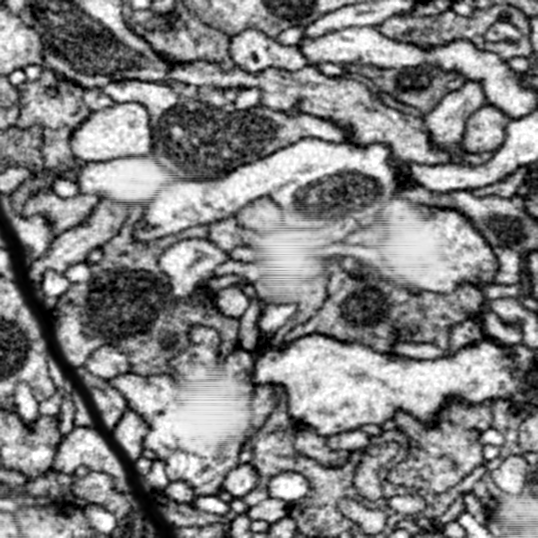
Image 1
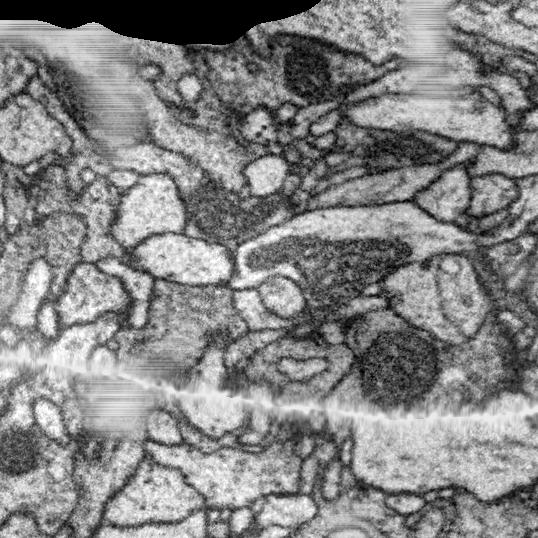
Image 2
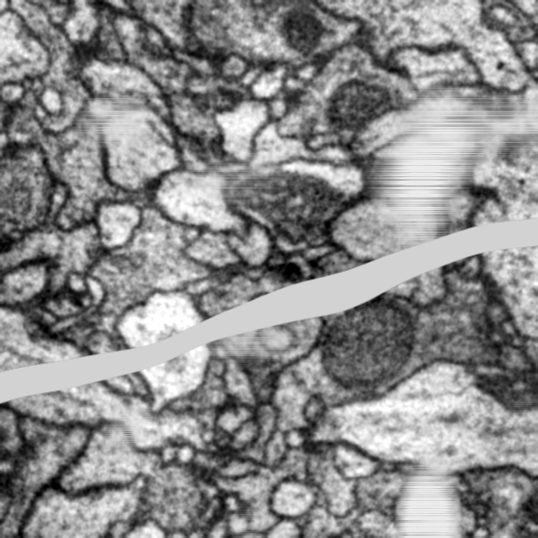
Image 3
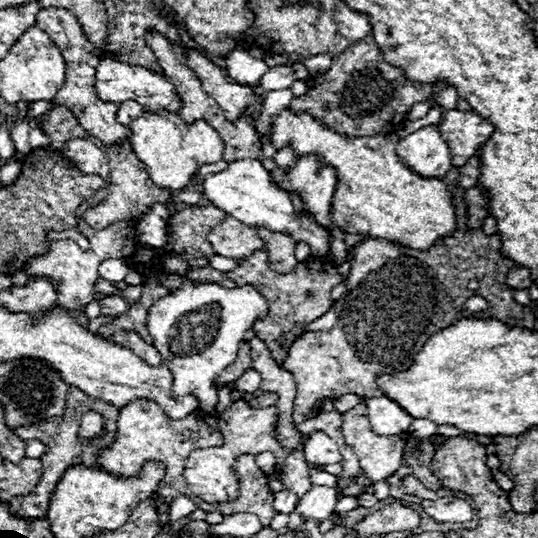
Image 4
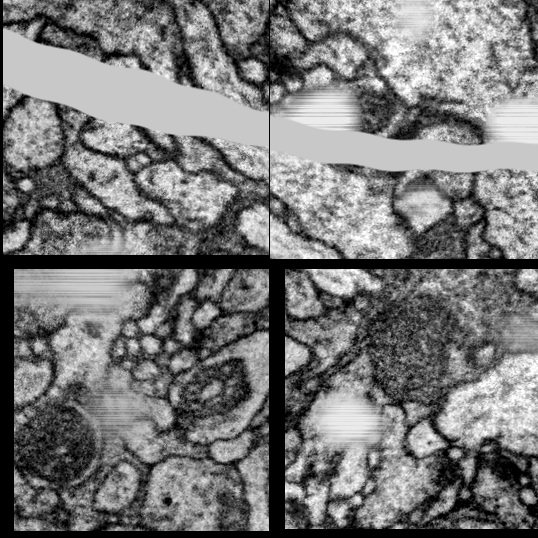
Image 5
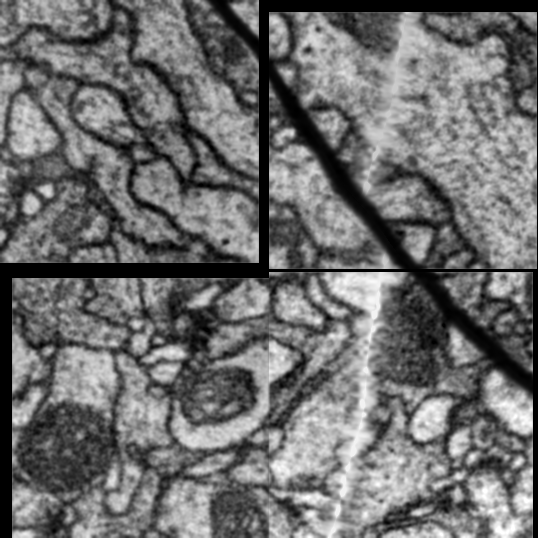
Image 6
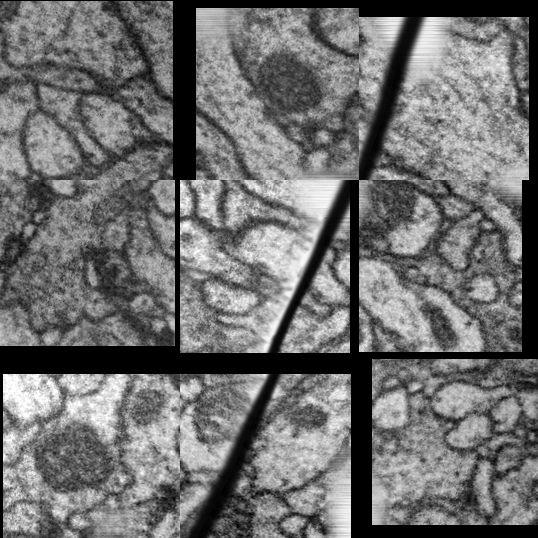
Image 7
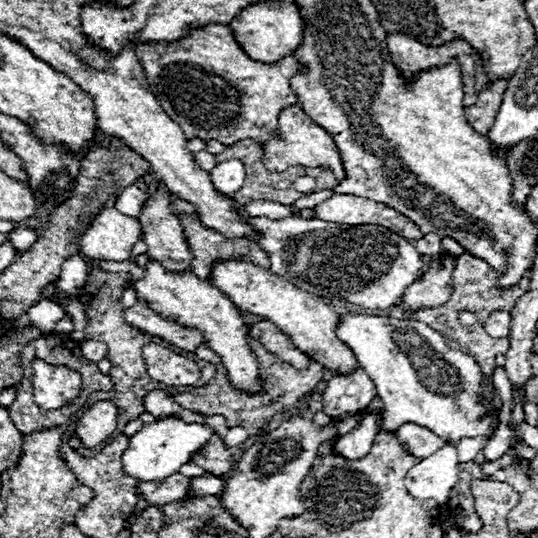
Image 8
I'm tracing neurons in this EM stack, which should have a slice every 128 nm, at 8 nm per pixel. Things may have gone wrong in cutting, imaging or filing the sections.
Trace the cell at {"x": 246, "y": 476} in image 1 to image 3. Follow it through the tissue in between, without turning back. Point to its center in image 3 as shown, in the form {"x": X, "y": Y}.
{"x": 219, "y": 532}

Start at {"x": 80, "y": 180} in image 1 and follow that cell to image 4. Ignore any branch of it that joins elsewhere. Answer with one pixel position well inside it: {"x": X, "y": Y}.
{"x": 245, "y": 191}

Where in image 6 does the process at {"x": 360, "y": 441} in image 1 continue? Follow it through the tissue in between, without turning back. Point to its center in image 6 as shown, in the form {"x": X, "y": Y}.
{"x": 434, "y": 417}

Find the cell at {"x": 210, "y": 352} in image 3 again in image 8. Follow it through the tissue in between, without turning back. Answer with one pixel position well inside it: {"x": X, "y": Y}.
{"x": 161, "y": 449}

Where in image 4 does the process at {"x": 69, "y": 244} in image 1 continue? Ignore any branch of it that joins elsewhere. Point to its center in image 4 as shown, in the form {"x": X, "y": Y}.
{"x": 35, "y": 299}

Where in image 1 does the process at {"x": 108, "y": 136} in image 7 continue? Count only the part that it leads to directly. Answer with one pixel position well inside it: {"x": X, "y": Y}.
{"x": 196, "y": 143}

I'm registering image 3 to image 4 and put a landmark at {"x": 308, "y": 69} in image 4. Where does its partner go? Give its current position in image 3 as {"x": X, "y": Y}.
{"x": 286, "y": 89}

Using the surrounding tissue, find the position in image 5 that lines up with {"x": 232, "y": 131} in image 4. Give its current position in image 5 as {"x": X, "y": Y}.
{"x": 236, "y": 164}

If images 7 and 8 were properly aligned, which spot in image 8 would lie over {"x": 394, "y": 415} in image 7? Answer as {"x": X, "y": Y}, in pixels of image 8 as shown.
{"x": 354, "y": 461}

